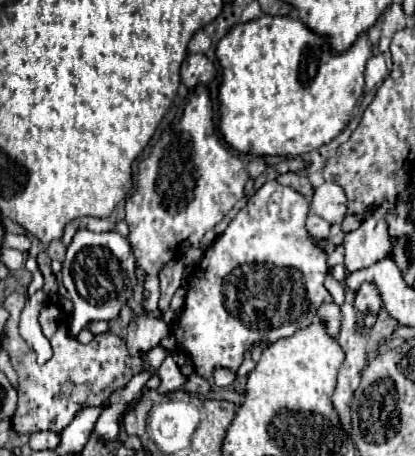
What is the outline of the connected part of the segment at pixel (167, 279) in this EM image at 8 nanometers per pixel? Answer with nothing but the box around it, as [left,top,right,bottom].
[159,260,185,312]

